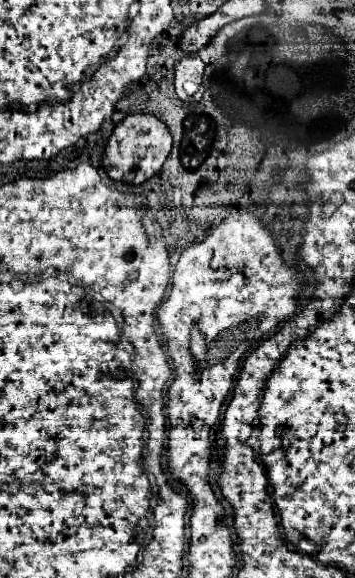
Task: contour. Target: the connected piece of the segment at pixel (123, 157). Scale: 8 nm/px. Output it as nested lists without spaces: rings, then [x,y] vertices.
[[[129,115],[113,129],[105,147],[103,167],[113,181],[141,185],[163,167],[167,155],[171,153],[171,143],[169,129],[155,115]]]

